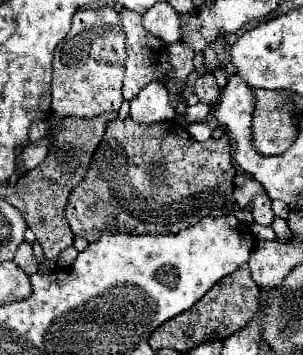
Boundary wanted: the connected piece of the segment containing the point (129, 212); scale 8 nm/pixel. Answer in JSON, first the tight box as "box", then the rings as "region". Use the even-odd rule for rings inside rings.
{"box":[66,116,236,242],"region":[[[130,116],[124,120],[108,122],[106,134],[92,158],[84,182],[80,182],[66,206],[66,220],[74,236],[82,236],[88,242],[96,242],[100,232],[112,230],[122,234],[178,234],[184,228],[190,228],[204,216],[226,216],[228,210],[236,208],[232,196],[234,186],[228,176],[234,176],[236,168],[232,164],[232,140],[230,136],[210,138],[206,142],[196,142],[184,126],[176,120],[138,124]]]}

